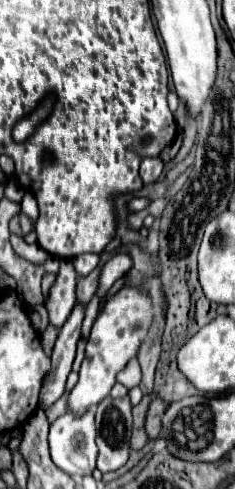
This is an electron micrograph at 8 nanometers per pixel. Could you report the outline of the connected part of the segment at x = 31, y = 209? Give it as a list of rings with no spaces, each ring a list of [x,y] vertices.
[[[27,193],[27,195],[23,197],[21,211],[23,211],[23,213],[27,213],[31,219],[37,219],[37,201],[35,201],[35,197],[33,197],[31,193]]]

